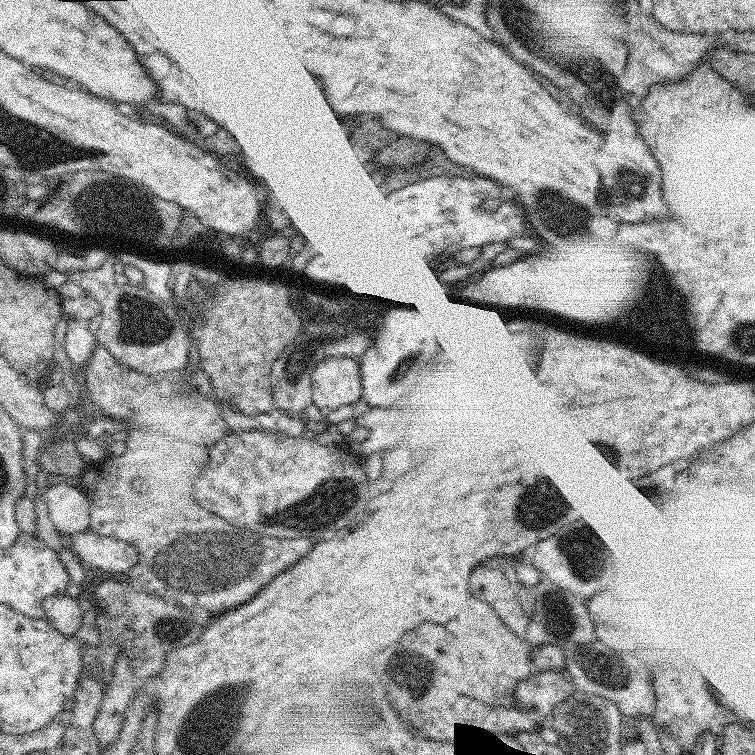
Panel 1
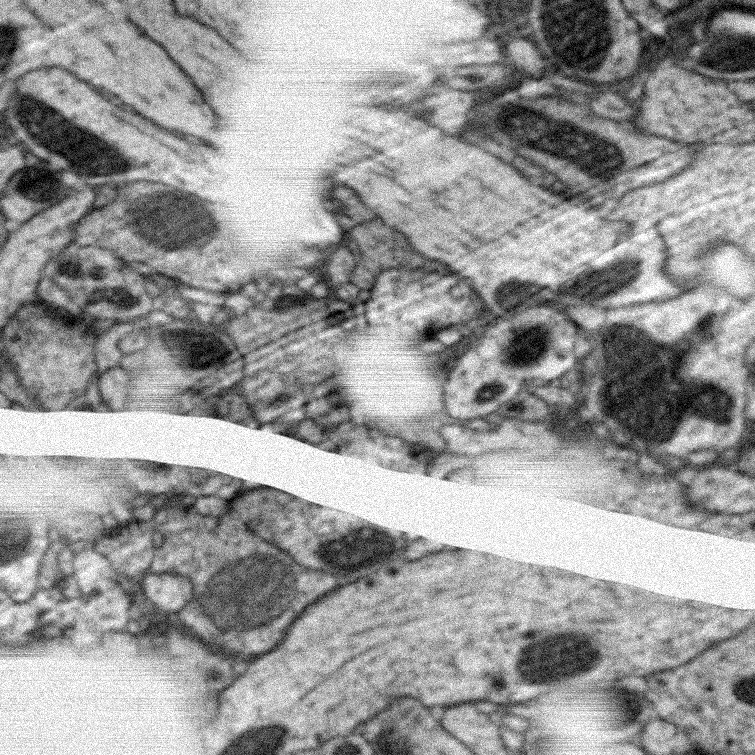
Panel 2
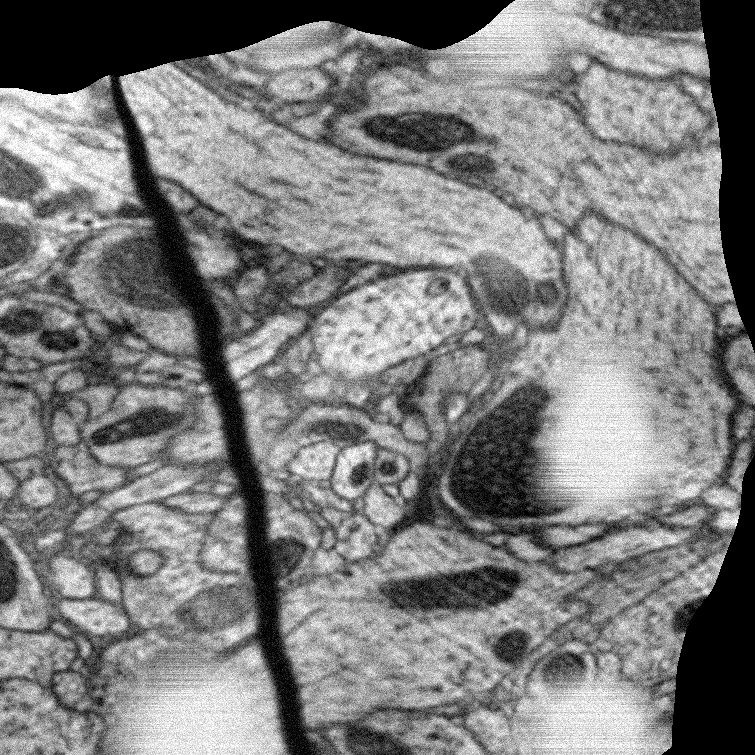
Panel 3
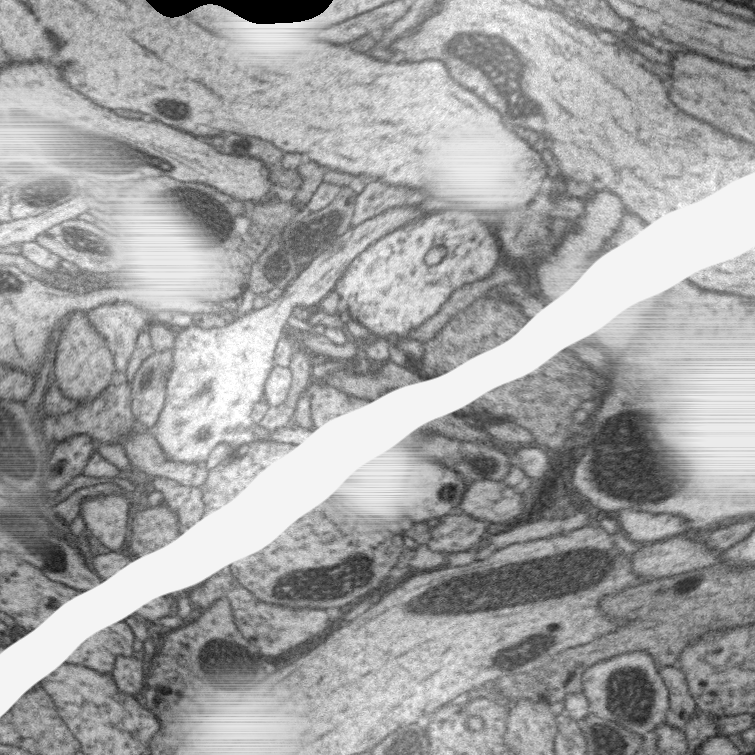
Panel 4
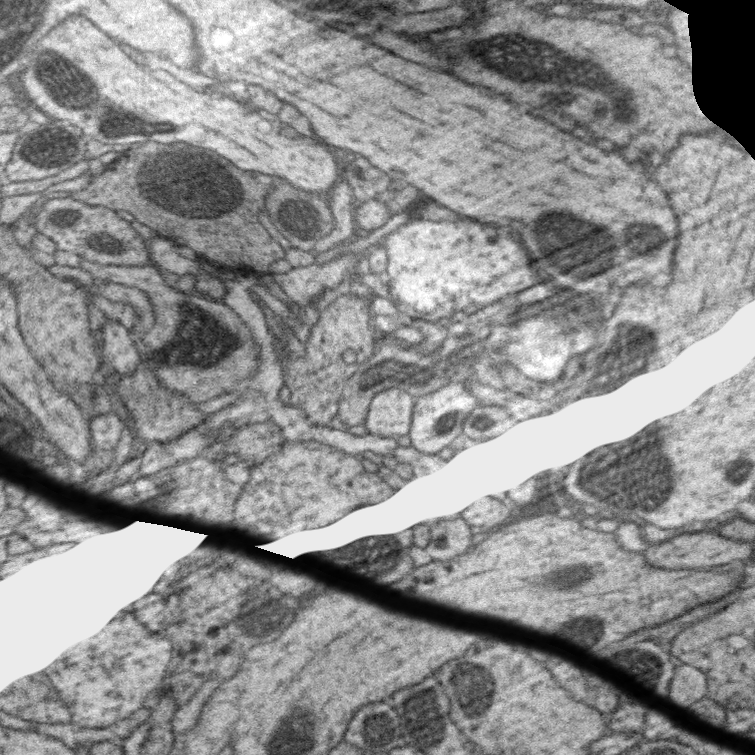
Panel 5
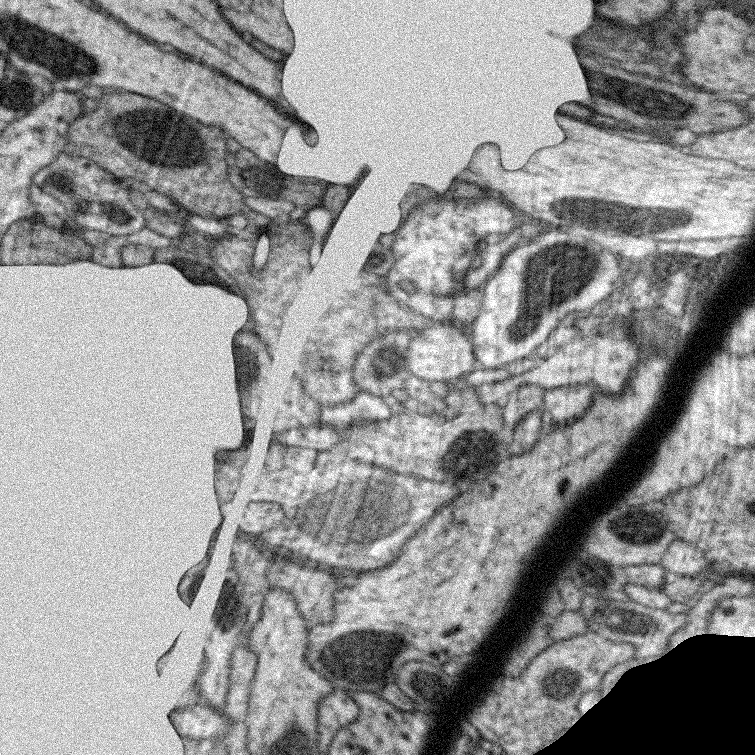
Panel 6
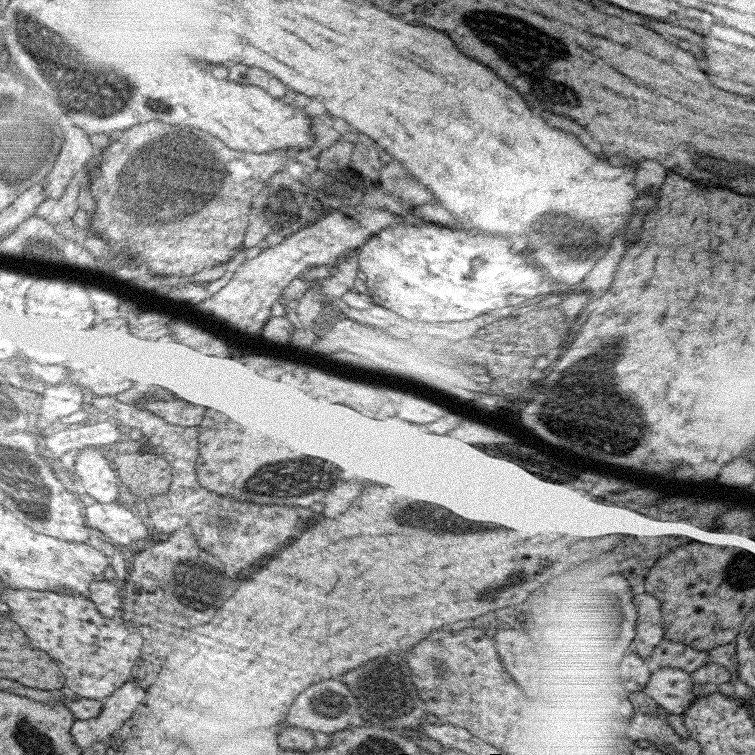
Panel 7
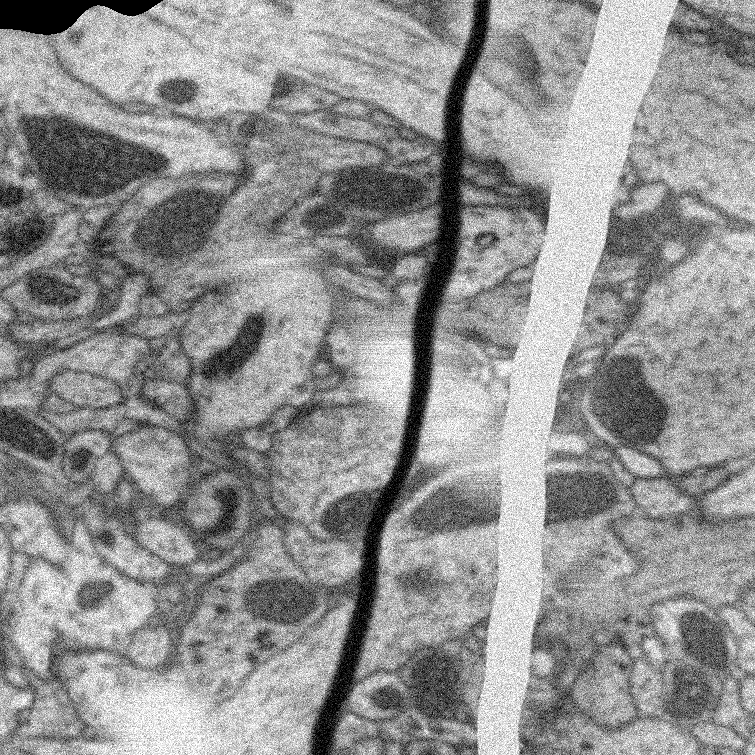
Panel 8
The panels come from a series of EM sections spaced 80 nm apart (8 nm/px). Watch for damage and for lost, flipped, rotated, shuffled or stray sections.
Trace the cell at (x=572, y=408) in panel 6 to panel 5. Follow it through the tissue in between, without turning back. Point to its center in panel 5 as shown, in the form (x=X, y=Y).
(x=483, y=514)

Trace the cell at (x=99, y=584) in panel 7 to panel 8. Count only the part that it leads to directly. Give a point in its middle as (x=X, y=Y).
(x=151, y=649)

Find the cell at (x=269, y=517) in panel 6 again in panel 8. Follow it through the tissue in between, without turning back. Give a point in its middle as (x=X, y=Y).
(x=166, y=538)

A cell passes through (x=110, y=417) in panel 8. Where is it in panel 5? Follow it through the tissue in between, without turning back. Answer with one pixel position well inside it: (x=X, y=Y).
(x=158, y=416)

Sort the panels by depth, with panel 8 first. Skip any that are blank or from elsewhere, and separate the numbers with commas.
8, 4, 7, 3, 5, 1, 2, 6

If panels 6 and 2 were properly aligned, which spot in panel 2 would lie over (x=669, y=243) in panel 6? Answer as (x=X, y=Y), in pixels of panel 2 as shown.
(x=618, y=316)

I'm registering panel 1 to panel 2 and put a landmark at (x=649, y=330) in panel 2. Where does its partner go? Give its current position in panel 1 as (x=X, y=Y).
(x=671, y=260)

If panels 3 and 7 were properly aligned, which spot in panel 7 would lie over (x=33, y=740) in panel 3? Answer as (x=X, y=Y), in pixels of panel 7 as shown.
(x=84, y=640)

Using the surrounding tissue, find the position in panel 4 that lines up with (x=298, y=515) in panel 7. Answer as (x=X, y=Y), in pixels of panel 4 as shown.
(x=333, y=612)

